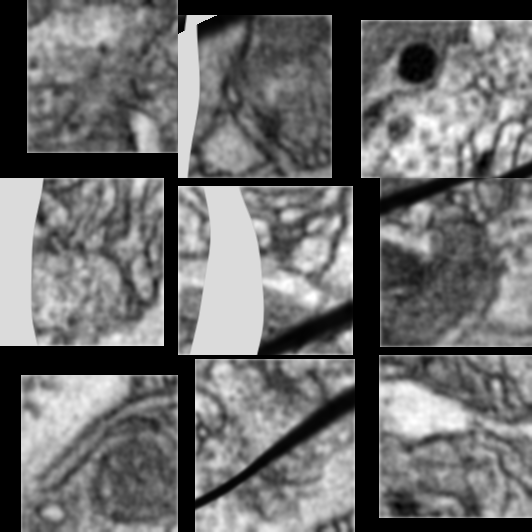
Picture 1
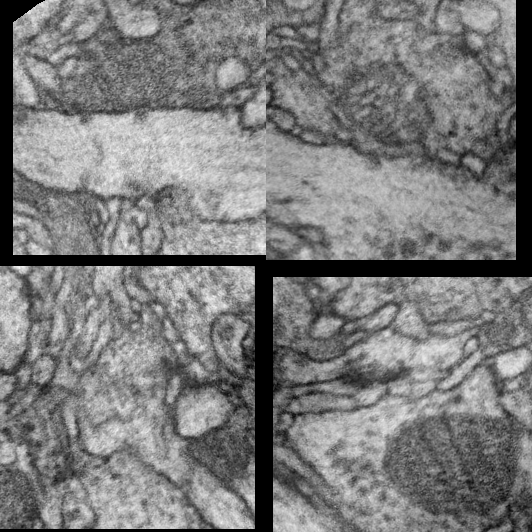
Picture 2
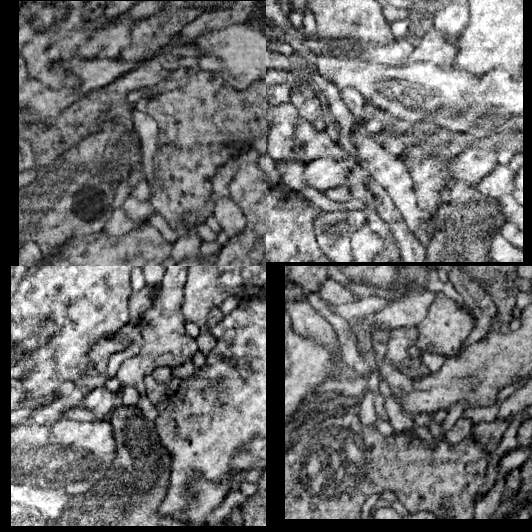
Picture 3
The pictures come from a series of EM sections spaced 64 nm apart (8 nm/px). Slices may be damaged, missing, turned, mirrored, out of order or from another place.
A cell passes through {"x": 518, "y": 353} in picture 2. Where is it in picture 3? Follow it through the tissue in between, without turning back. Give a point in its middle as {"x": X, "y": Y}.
{"x": 101, "y": 401}

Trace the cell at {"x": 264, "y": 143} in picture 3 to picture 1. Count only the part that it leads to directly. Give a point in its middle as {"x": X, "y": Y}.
{"x": 426, "y": 503}

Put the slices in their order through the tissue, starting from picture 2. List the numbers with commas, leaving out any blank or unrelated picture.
2, 1, 3

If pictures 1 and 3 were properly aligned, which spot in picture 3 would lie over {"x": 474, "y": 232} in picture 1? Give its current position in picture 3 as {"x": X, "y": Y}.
{"x": 144, "y": 427}

